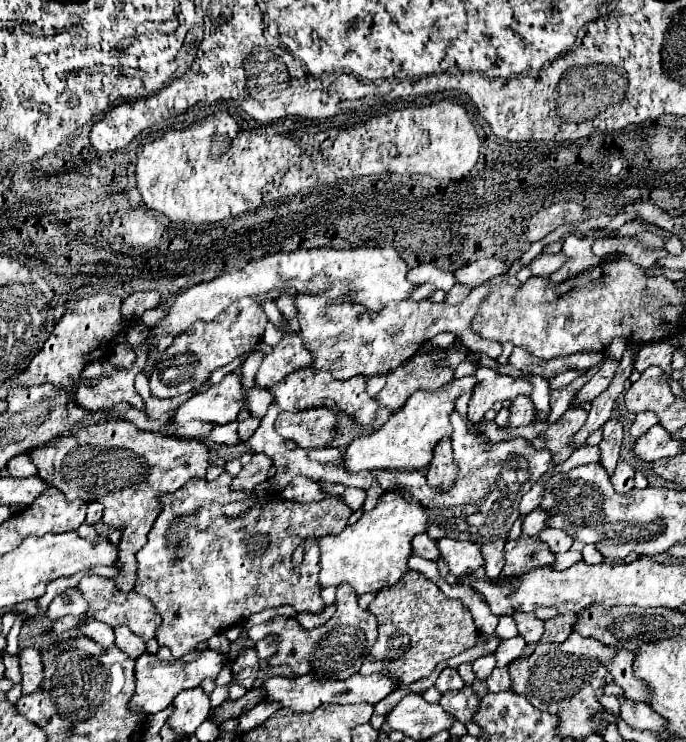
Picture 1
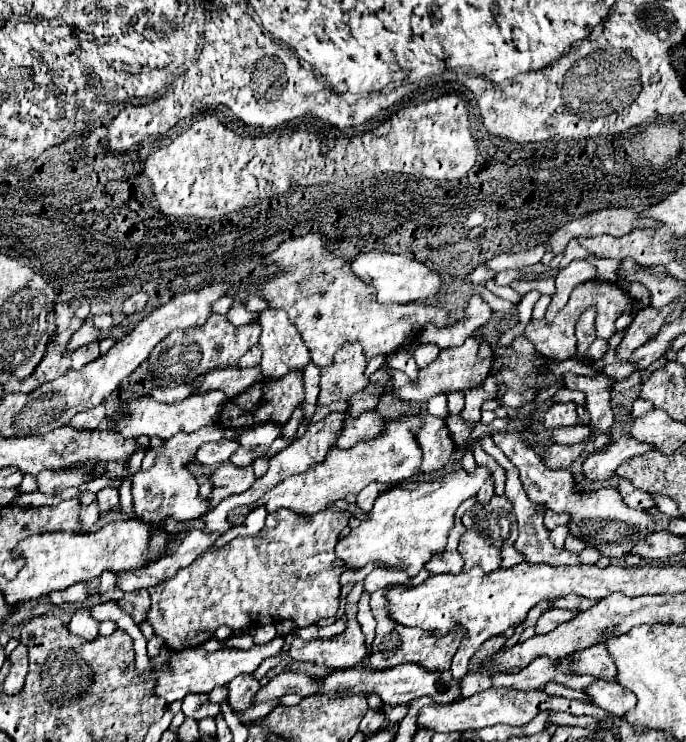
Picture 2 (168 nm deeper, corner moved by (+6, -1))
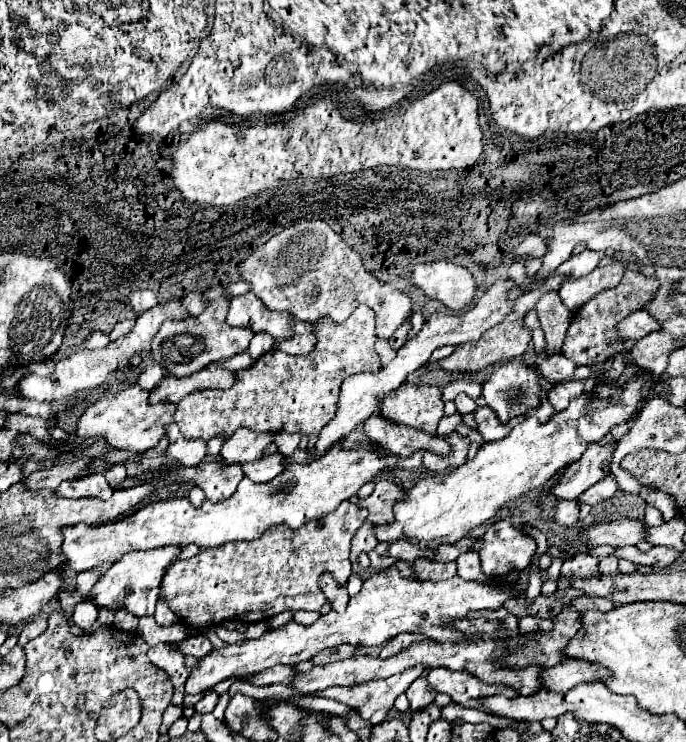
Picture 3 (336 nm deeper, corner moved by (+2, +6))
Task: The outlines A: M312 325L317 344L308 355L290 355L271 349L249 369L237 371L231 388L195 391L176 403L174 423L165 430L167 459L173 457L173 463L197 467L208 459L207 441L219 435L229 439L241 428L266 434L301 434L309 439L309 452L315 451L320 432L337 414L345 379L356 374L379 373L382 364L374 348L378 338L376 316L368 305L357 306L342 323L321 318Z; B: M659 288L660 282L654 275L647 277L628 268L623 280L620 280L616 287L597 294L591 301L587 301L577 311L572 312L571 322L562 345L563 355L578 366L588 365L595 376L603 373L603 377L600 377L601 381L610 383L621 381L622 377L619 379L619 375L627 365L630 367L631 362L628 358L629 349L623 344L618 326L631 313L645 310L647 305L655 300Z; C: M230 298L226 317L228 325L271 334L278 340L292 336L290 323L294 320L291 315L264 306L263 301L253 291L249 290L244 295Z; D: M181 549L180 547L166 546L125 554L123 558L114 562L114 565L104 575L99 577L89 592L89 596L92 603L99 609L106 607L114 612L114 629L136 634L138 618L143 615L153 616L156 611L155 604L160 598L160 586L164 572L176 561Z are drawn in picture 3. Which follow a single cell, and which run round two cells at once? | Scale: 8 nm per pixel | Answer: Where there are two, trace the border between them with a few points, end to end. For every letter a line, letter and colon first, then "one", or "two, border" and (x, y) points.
A: two, border (174, 421), (184, 438), (200, 438), (205, 442)
B: one
C: one
D: two, border (113, 611), (121, 606), (138, 617)

